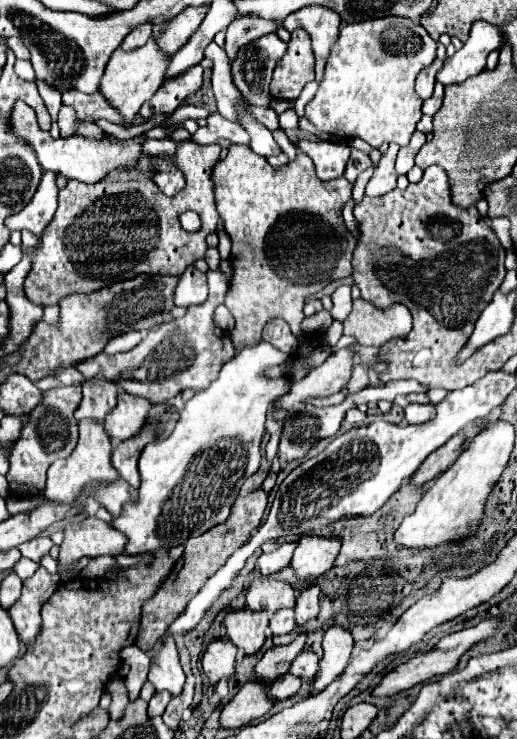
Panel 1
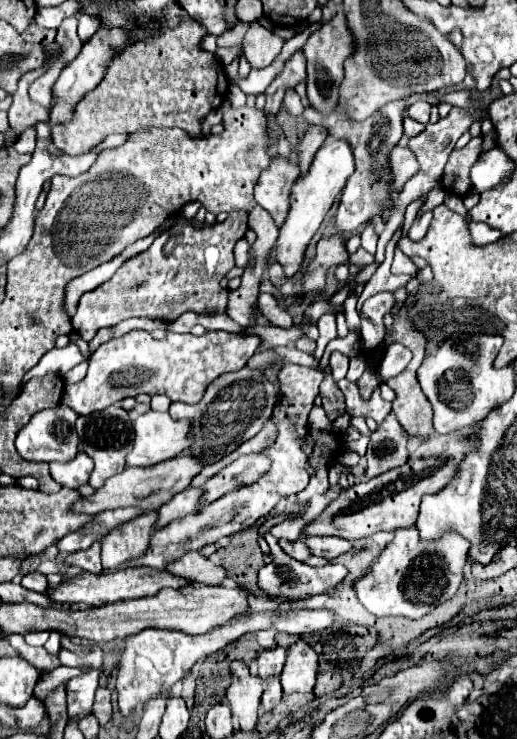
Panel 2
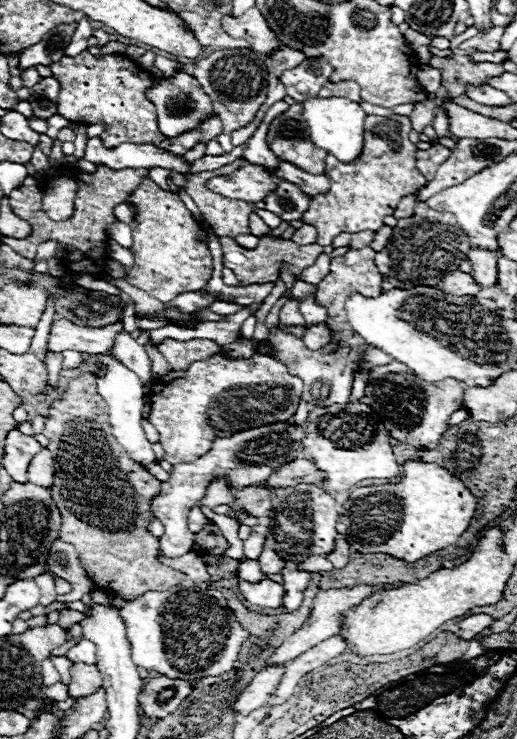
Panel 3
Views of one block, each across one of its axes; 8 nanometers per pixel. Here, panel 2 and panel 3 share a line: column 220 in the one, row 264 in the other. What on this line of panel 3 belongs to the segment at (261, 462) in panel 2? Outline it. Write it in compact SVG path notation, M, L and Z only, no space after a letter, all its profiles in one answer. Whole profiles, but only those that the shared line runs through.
M470 248L466 254L466 260L472 264L472 278L482 286L496 286L496 264L498 258L494 252L488 252L484 248Z

